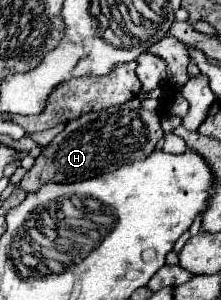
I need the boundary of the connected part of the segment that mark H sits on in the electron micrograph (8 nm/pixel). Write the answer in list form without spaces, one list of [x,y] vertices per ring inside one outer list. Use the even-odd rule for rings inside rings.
[[[122,103],[104,111],[86,113],[66,125],[40,153],[34,167],[22,179],[20,187],[28,193],[36,193],[46,183],[74,183],[110,173],[122,165],[146,159],[156,143],[164,137],[160,117],[152,111],[142,109],[140,103]]]

